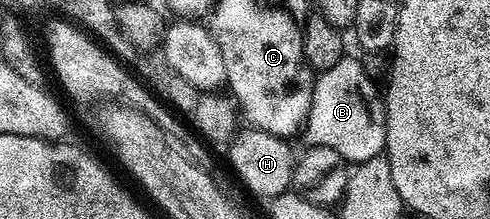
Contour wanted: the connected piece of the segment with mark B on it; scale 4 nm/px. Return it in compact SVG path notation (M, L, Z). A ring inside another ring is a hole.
M344 55L334 67L321 72L315 78L312 86L312 102L308 116L302 126L302 136L308 140L309 146L330 147L330 151L338 151L345 161L359 163L374 159L384 153L384 140L386 139L386 123L380 114L380 101L368 85L369 70L364 70L350 55Z

